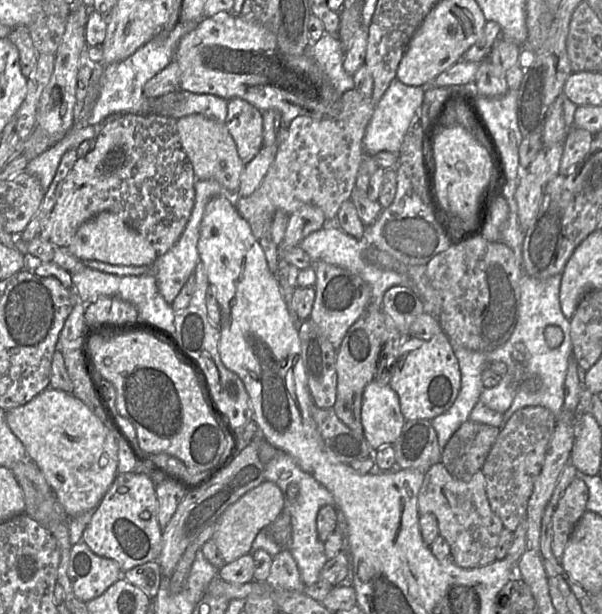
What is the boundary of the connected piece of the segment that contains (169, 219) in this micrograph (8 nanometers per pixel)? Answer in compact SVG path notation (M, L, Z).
M124 114L115 121L105 124L100 132L95 137L95 145L91 151L82 158L78 158L64 179L59 197L56 204L48 218L48 221L40 233L39 237L48 241L56 246L67 248L70 246L73 237L75 236L78 228L89 219L98 215L101 212L111 212L119 217L133 230L143 235L148 242L153 246L158 255L166 253L171 249L179 240L182 232L184 231L187 222L190 218L192 209L195 203L195 182L197 180L192 164L189 161L186 153L184 152L176 125L177 119L171 116L162 116L158 114Z

